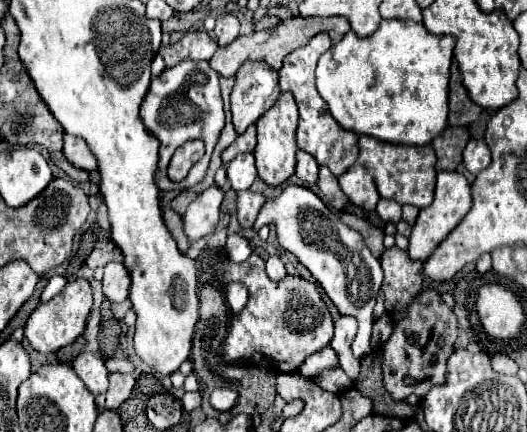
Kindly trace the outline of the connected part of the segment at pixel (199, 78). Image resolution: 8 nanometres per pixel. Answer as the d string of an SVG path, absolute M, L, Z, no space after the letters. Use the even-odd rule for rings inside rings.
M181 61L173 69L165 69L159 77L151 81L147 97L143 99L143 105L141 105L141 119L145 127L161 141L159 169L157 169L159 189L161 191L173 191L173 189L183 191L183 189L193 187L205 177L213 147L219 139L221 129L225 127L223 101L221 101L221 91L219 91L219 75L209 67L209 61ZM189 139L203 139L205 155L201 157L201 161L195 163L195 167L191 167L189 175L183 181L179 183L171 181L167 177L169 159L173 151Z

